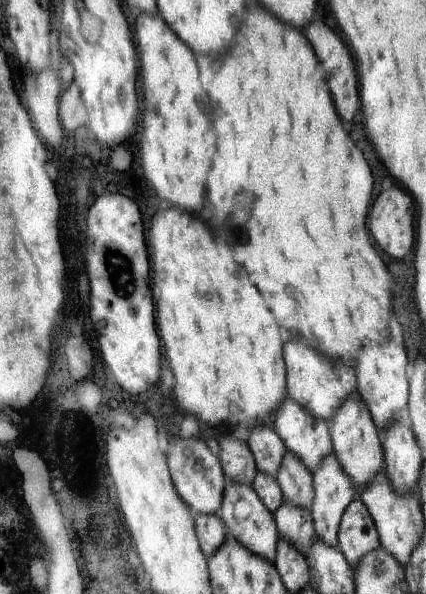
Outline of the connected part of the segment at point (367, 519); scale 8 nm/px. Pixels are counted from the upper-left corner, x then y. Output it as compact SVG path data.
M355 496L340 522L338 548L352 568L355 568L367 553L381 546L377 529L367 507L359 496Z

